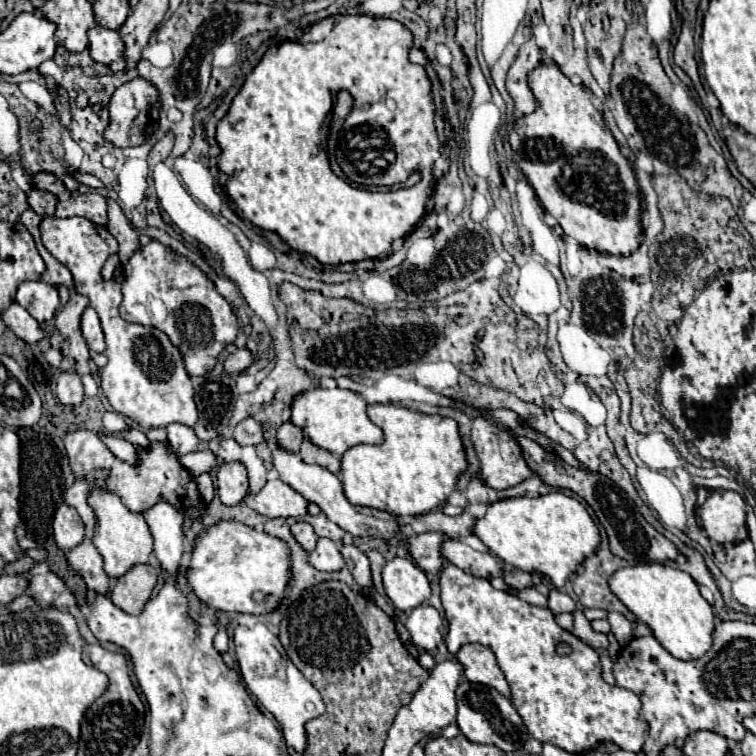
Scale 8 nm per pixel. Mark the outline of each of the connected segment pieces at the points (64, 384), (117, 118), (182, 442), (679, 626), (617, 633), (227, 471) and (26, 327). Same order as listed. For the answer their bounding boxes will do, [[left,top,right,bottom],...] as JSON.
[[58,369,84,405],[104,77,160,147],[166,425,200,455],[610,563,714,661],[608,613,634,647],[216,461,248,505],[2,303,46,343]]

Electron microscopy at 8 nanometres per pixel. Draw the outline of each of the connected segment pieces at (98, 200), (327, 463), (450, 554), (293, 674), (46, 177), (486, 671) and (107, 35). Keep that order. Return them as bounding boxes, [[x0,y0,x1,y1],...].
[[55,193,106,225],[300,439,340,475],[442,539,504,579],[234,623,326,753],[34,173,66,195],[456,643,510,697],[88,27,124,65]]

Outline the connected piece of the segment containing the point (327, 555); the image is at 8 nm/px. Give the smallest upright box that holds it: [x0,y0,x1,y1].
[310,539,346,571]

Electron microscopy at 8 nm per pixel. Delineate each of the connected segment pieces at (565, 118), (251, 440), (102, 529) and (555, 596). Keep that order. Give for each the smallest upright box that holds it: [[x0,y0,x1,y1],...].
[[510,65,642,255],[232,417,264,445],[88,485,152,577],[548,589,576,615]]

